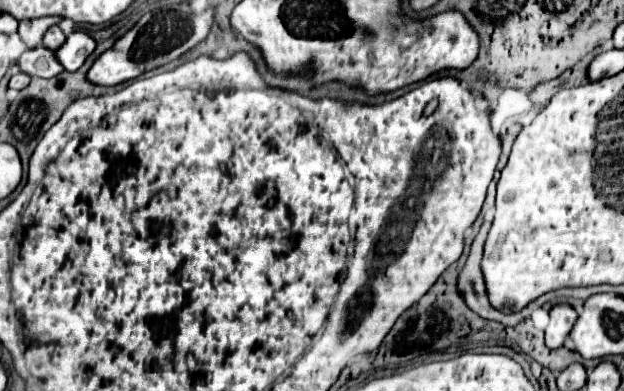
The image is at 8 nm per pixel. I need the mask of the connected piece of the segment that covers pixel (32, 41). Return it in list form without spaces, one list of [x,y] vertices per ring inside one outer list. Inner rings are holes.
[[[38,17],[38,19],[30,19],[30,21],[20,21],[18,35],[22,37],[22,41],[28,47],[38,47],[42,43],[42,37],[48,31],[48,27],[58,25],[60,21],[62,21],[62,17]]]

